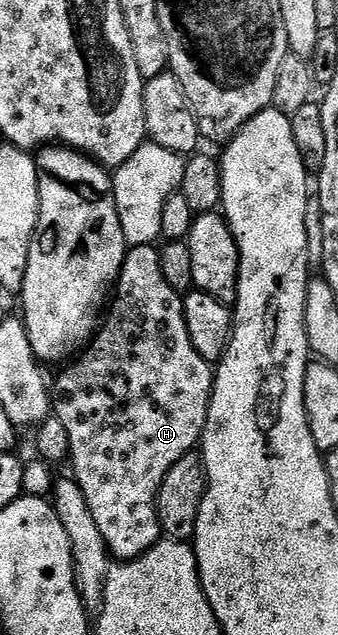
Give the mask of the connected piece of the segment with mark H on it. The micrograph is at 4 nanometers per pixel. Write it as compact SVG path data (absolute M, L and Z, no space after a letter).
M136 245L128 248L127 258L123 261L119 272L119 280L113 286L109 308L95 336L67 367L68 369L56 381L53 381L53 415L61 421L61 426L65 427L68 436L69 465L75 468L73 479L85 495L85 503L93 515L93 523L97 523L97 531L101 531L101 539L105 539L108 554L119 561L132 561L134 557L140 557L142 553L149 552L161 539L159 516L155 510L157 491L161 487L161 479L165 479L165 471L169 471L169 467L173 467L173 463L177 463L181 455L192 452L200 444L213 380L212 362L201 359L201 355L197 355L189 339L180 294L175 293L173 287L169 287L169 283L165 283L165 277L160 273L159 249L155 245Z

